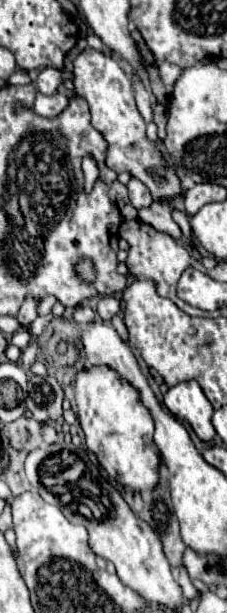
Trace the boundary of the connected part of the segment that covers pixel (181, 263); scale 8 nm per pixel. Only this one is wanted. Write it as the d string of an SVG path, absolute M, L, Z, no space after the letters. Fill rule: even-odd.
M125 220L121 224L121 230L119 230L119 236L125 238L129 244L131 244L131 254L127 258L127 266L129 266L129 272L135 276L135 278L149 278L157 284L157 292L169 300L173 300L183 312L189 314L189 306L179 300L177 296L177 280L181 276L181 272L189 266L195 266L197 270L201 268L199 260L191 258L191 254L181 246L177 244L171 236L165 236L161 232L157 232L155 228L149 228L149 224L141 222L141 220Z

